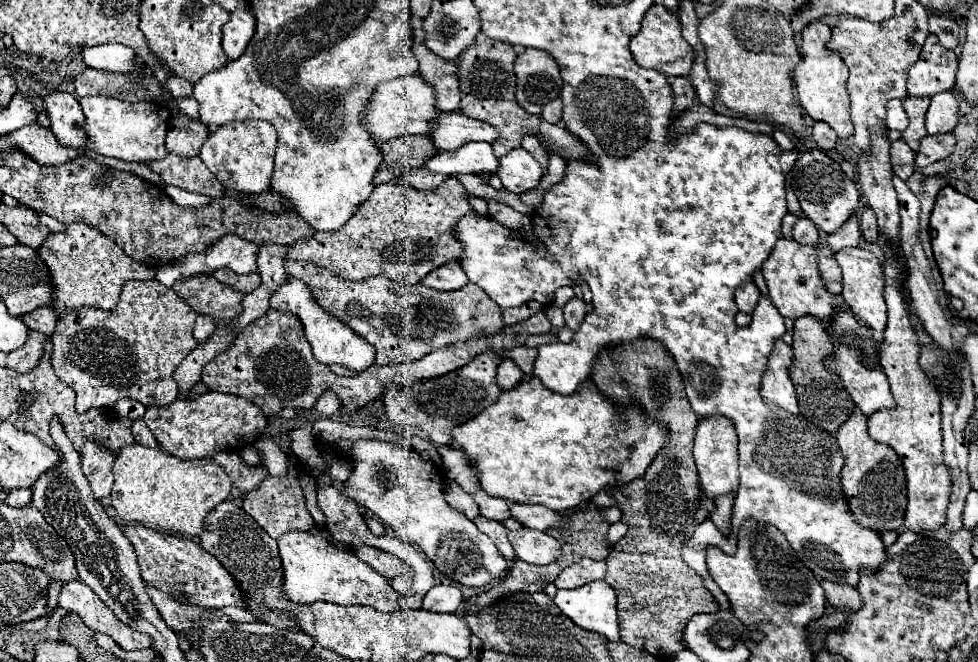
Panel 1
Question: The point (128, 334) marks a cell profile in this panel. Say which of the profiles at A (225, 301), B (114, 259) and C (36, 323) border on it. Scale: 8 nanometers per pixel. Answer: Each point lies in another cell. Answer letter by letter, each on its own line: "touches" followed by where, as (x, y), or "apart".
A: touches (185, 300)
B: touches (116, 305)
C: touches (54, 327)

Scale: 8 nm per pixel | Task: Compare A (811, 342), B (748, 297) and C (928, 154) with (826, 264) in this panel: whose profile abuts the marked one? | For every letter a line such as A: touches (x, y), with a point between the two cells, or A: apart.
A: apart
B: apart
C: apart

